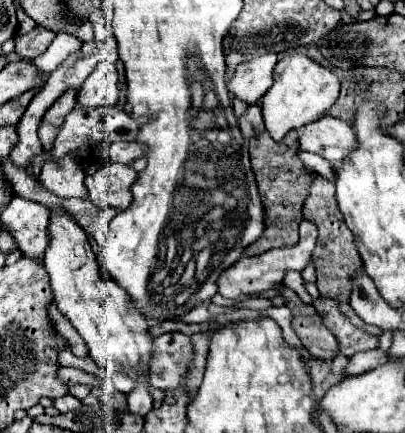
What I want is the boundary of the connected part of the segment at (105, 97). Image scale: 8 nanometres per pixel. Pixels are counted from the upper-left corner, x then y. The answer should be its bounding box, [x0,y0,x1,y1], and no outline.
[77,62,119,106]

